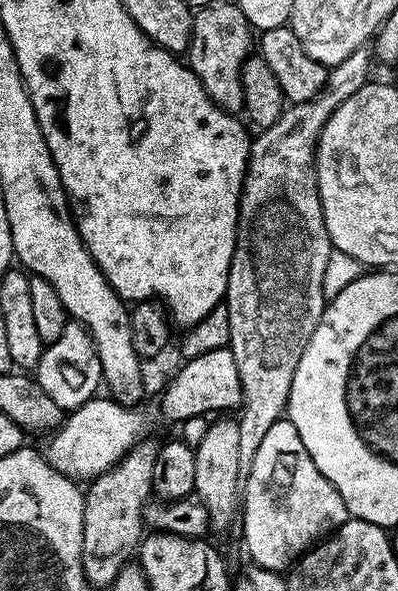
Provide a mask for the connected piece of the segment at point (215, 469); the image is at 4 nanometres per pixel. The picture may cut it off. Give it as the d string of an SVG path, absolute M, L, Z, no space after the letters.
M230 416L219 417L219 422L214 422L202 434L202 439L196 442L194 455L196 456L196 484L194 494L198 501L204 504L204 508L210 517L208 526L213 530L226 530L230 525L235 525L236 515L240 510L240 493L237 490L237 477L239 475L239 449L240 428L237 421Z

